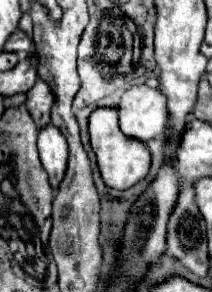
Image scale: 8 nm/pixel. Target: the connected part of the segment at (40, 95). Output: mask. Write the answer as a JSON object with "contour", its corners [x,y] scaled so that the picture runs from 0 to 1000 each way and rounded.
{"contour":[[[170,274],[170,288],[151,295],[151,308],[123,315],[123,363],[160,404],[160,418],[179,425],[179,438],[198,438],[208,425],[236,418],[236,370],[245,370],[245,315],[226,315],[226,295],[208,288],[208,274]]]}

